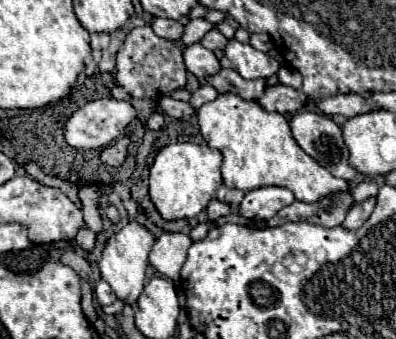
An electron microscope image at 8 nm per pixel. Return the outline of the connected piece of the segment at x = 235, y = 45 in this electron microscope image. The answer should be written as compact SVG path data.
M231 39L225 49L227 59L235 65L237 73L243 79L259 79L259 77L271 77L279 71L279 61L269 57L267 53L261 53L253 49L249 43L239 43Z

